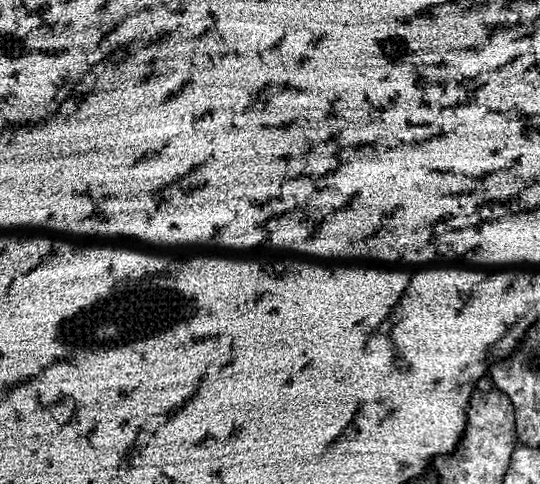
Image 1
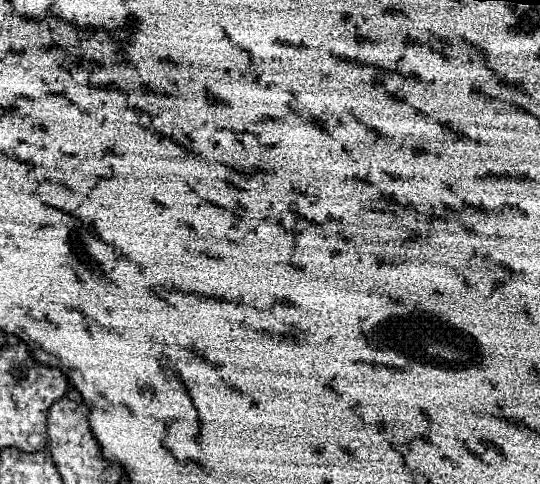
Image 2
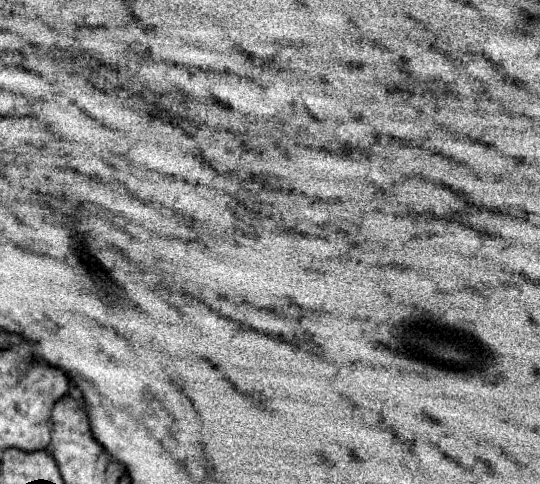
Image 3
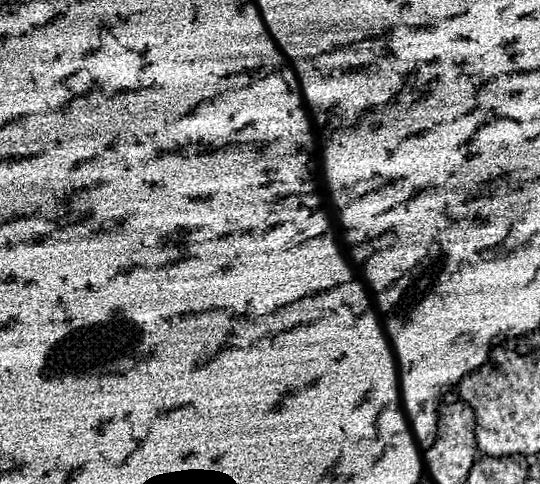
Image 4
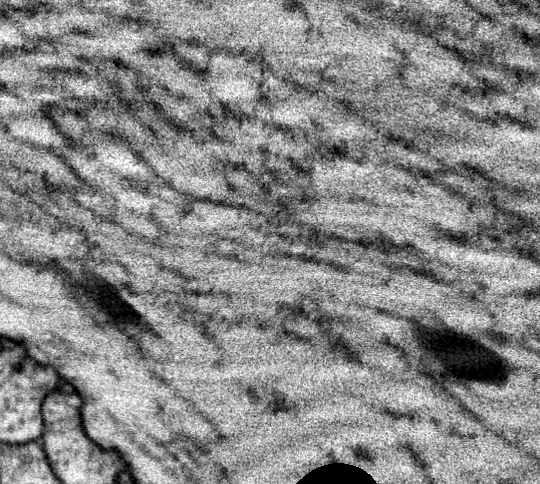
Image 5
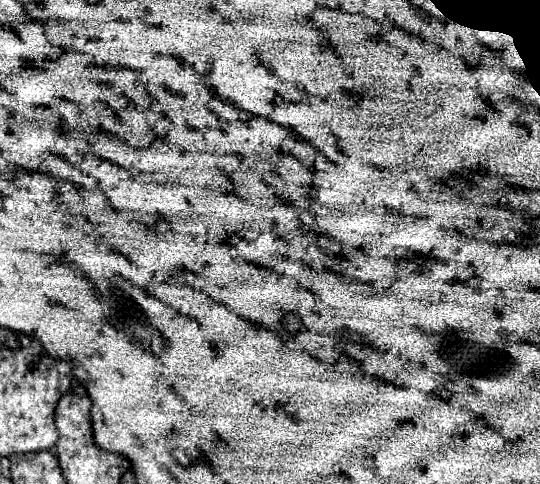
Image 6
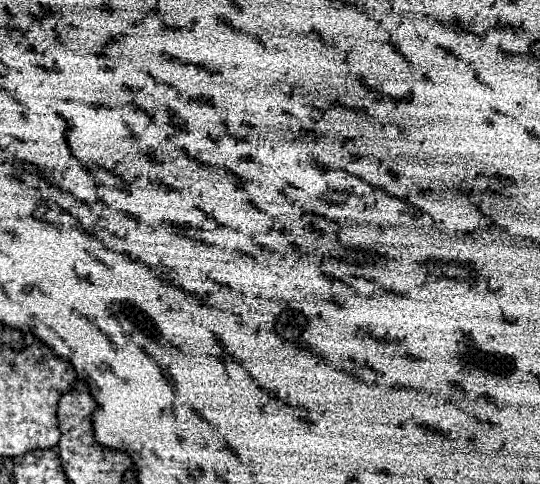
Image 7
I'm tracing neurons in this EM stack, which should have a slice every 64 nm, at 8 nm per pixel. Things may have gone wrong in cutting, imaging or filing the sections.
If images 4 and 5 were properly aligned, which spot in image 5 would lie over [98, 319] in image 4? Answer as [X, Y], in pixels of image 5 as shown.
[446, 322]

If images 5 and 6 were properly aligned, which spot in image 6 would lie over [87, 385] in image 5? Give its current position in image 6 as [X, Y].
[96, 386]

